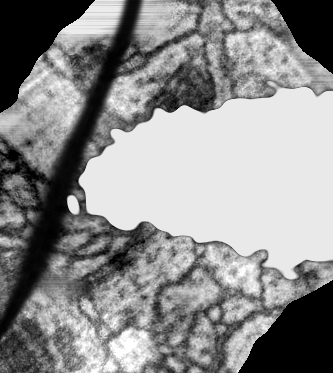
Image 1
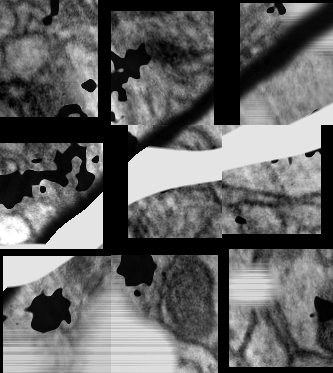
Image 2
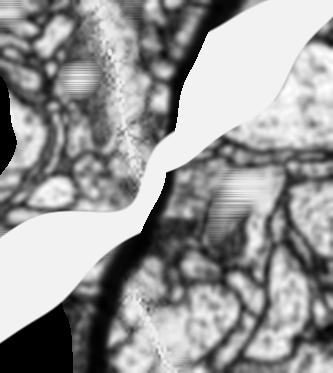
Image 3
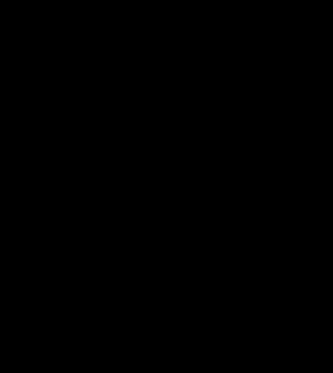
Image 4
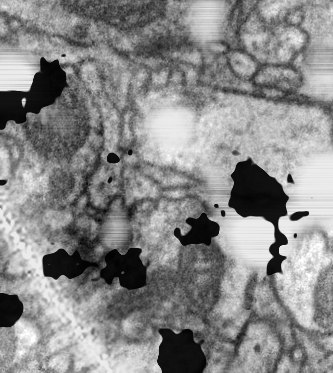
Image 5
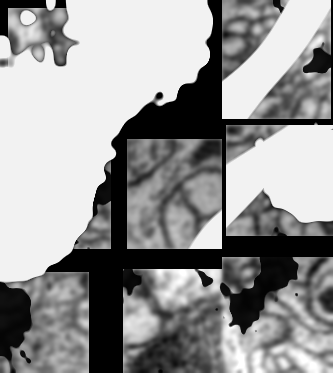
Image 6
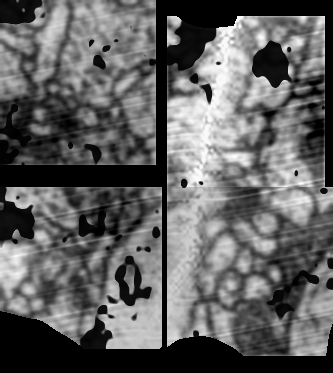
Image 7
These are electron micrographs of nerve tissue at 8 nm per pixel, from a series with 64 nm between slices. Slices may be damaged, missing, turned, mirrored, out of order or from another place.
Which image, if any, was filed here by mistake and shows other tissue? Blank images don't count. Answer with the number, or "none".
6

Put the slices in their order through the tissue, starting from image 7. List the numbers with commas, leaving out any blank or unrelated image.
7, 1, 2, 3, 5

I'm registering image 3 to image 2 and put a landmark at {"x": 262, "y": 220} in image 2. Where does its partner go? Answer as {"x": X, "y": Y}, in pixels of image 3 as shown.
{"x": 311, "y": 173}

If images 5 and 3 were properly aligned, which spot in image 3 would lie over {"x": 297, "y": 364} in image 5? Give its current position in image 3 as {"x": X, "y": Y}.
{"x": 332, "y": 307}

